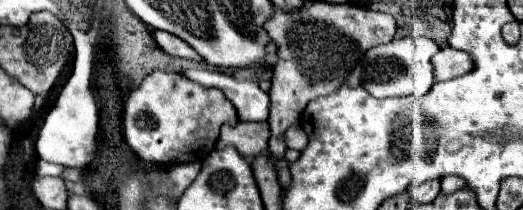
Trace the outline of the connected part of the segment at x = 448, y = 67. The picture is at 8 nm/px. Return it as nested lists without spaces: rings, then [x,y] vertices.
[[[449,46],[437,52],[431,62],[435,64],[435,82],[451,80],[471,70],[471,56],[467,52],[453,50]]]

